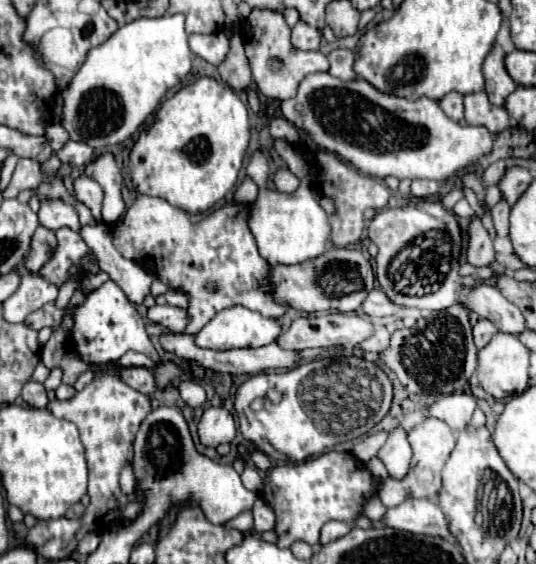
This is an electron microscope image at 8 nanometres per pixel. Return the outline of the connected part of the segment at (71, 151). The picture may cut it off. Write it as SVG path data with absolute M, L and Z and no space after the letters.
M74 140L66 142L64 148L60 152L56 152L56 154L58 154L58 158L62 162L72 164L72 166L86 166L96 158L94 150L88 144L80 144L80 142L74 142Z

